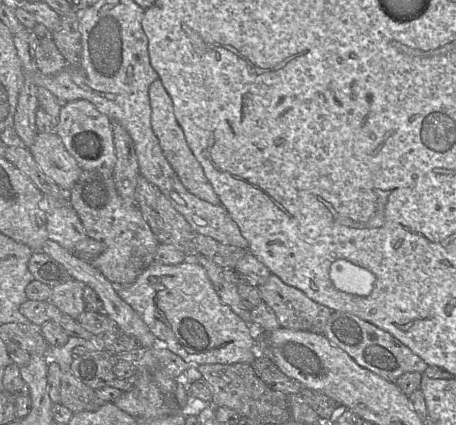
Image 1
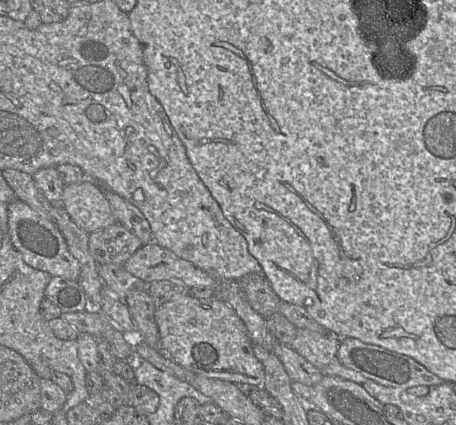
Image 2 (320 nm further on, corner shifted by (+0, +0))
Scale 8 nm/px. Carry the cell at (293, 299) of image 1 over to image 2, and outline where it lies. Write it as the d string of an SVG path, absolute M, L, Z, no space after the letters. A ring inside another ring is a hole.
M297 329L291 347L318 369L324 369L337 356L342 338L334 333Z

